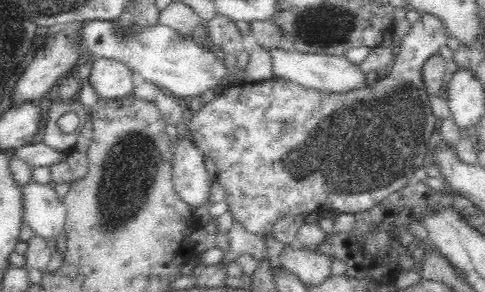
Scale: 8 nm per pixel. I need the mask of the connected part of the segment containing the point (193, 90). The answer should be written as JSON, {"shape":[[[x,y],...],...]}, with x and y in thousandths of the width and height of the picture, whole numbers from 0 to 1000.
{"shape":[[[190,68],[173,92],[173,154],[196,195],[229,195],[249,205],[278,243],[289,247],[299,274],[313,277],[351,325],[377,349],[419,325],[427,312],[464,305],[505,281],[505,243],[485,216],[478,229],[452,202],[435,151],[414,154],[394,123],[373,120],[351,92],[330,86],[297,99],[285,123],[270,123],[245,151],[229,116],[229,72]]]}

